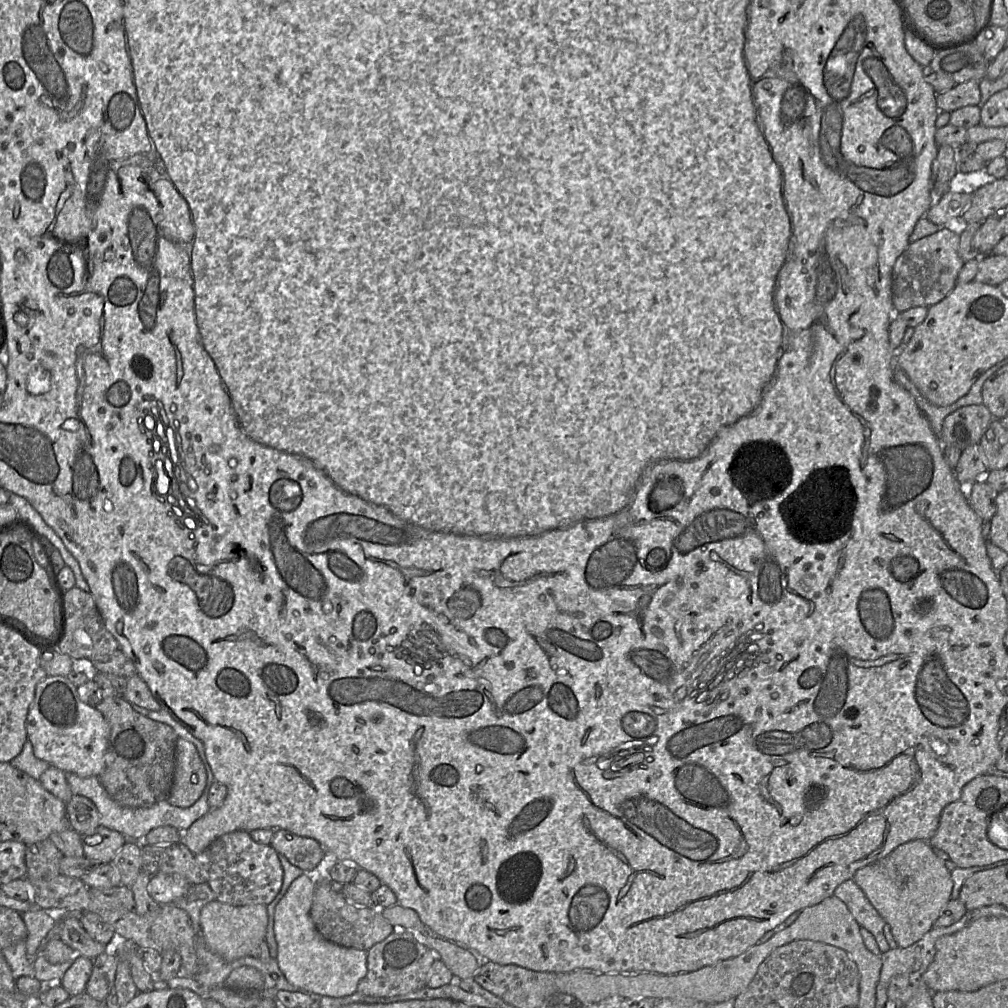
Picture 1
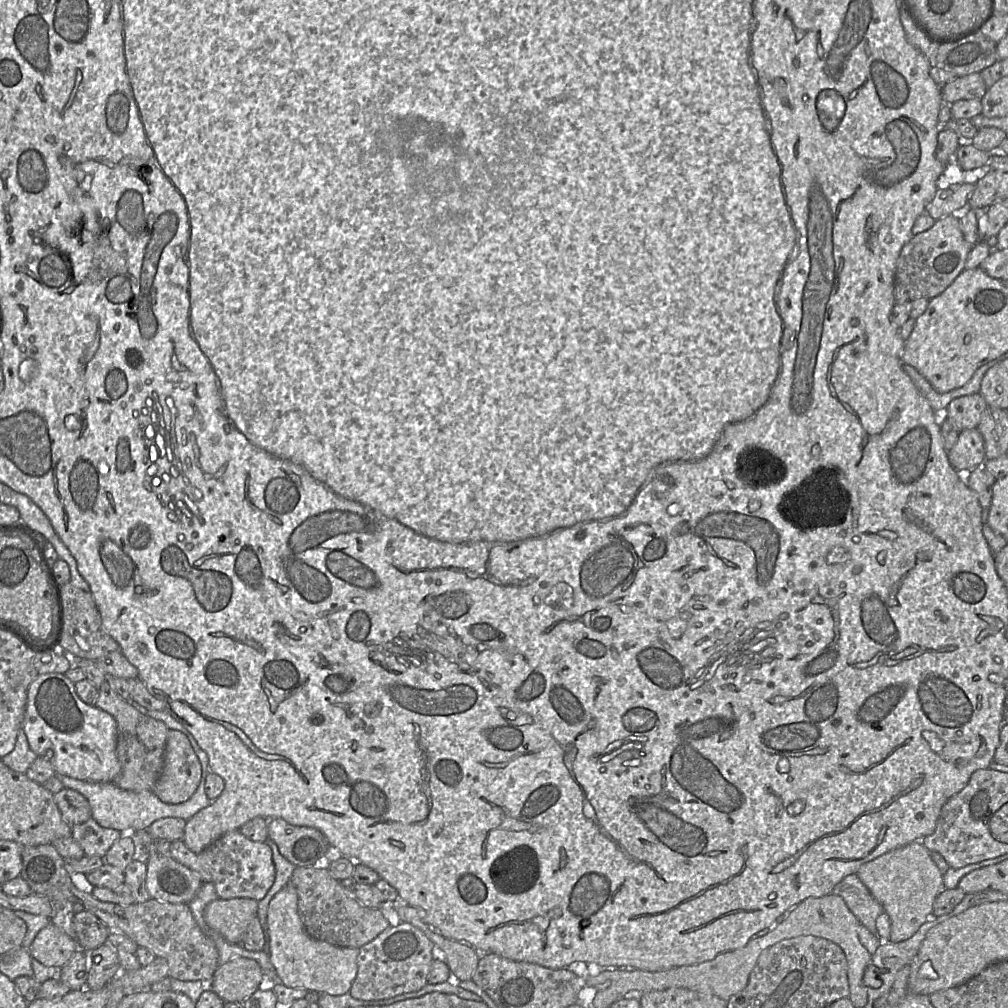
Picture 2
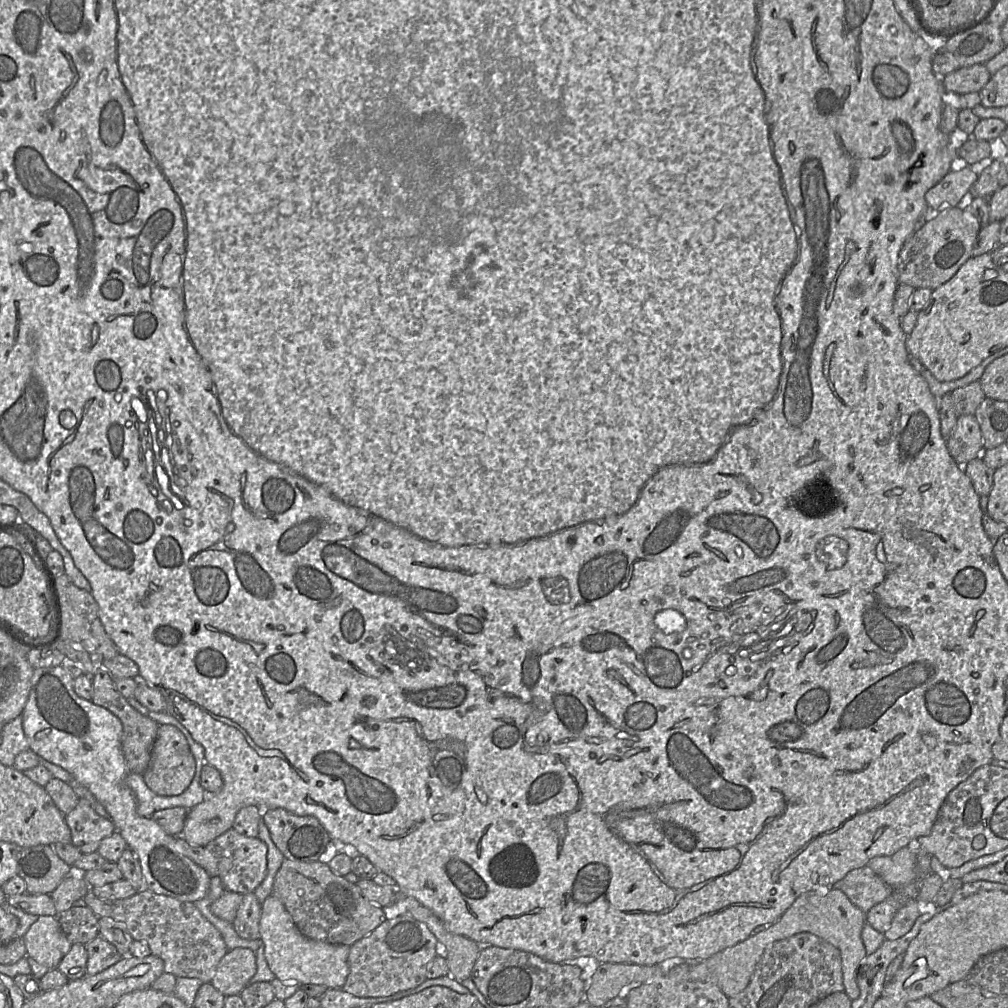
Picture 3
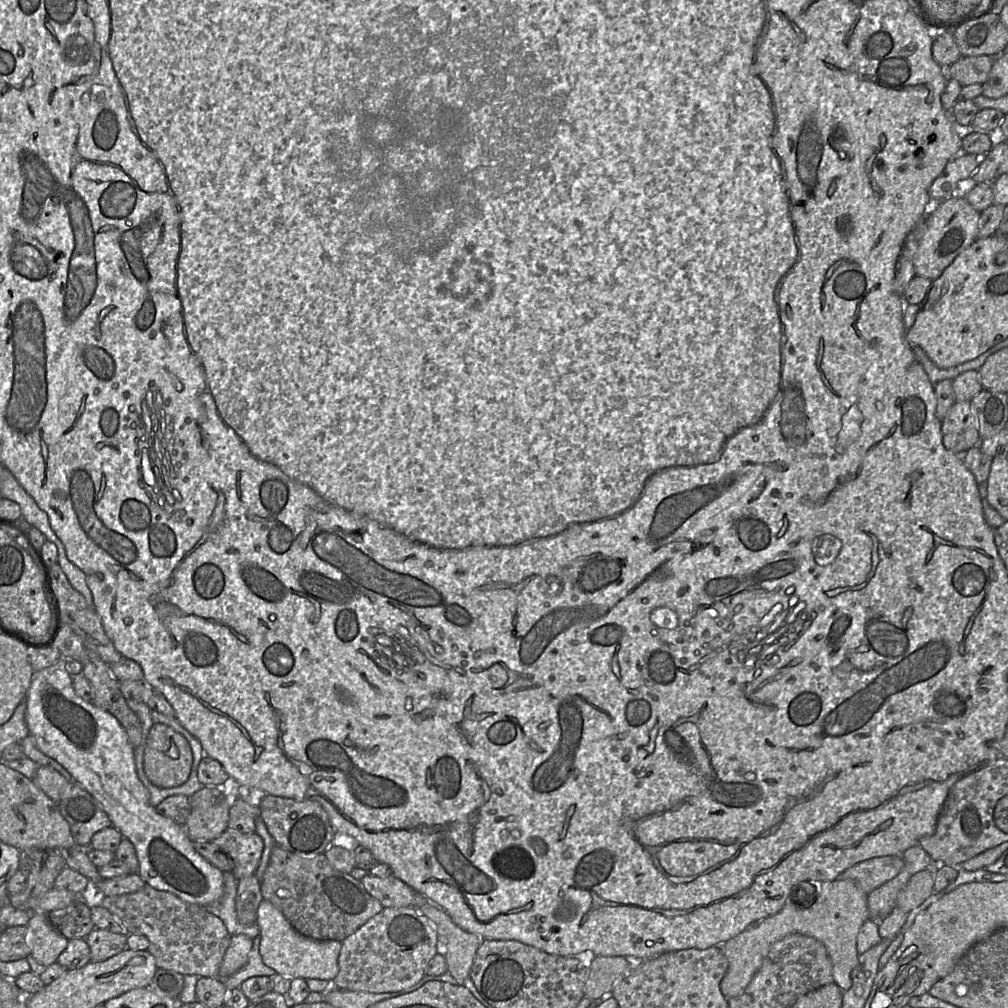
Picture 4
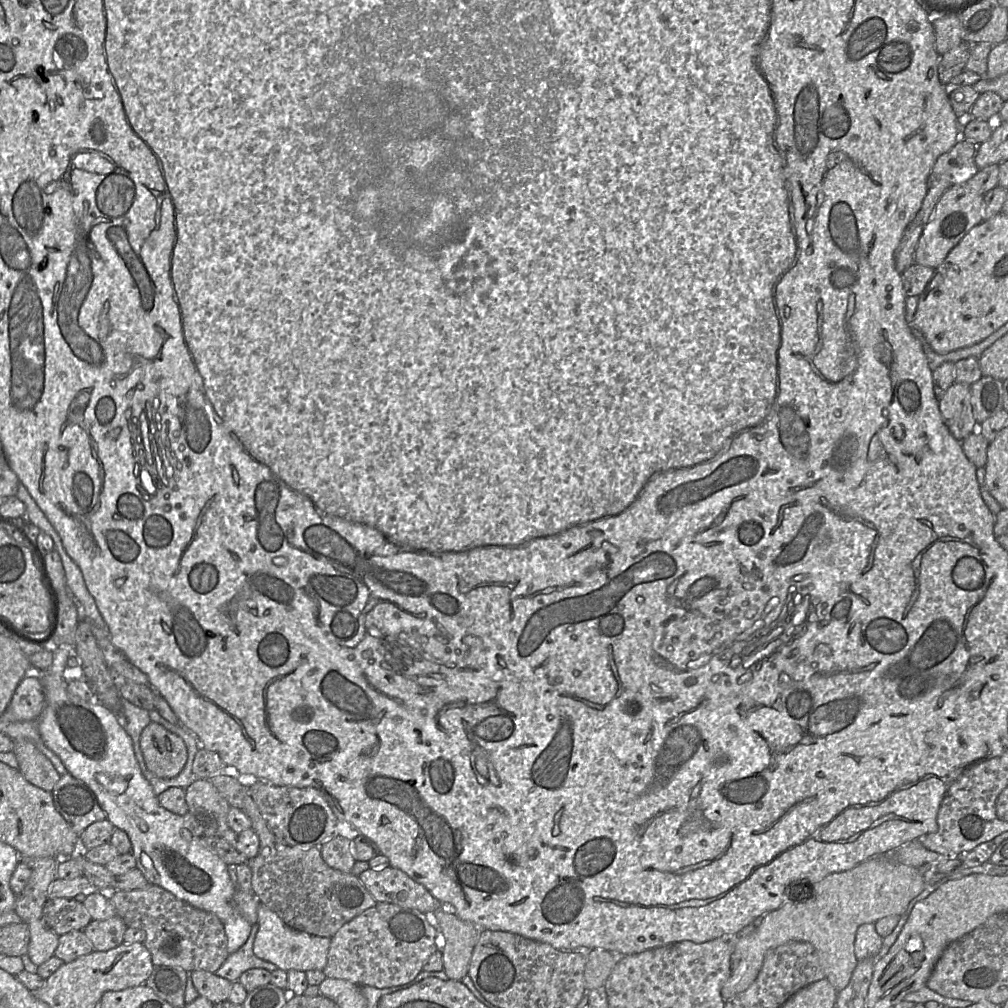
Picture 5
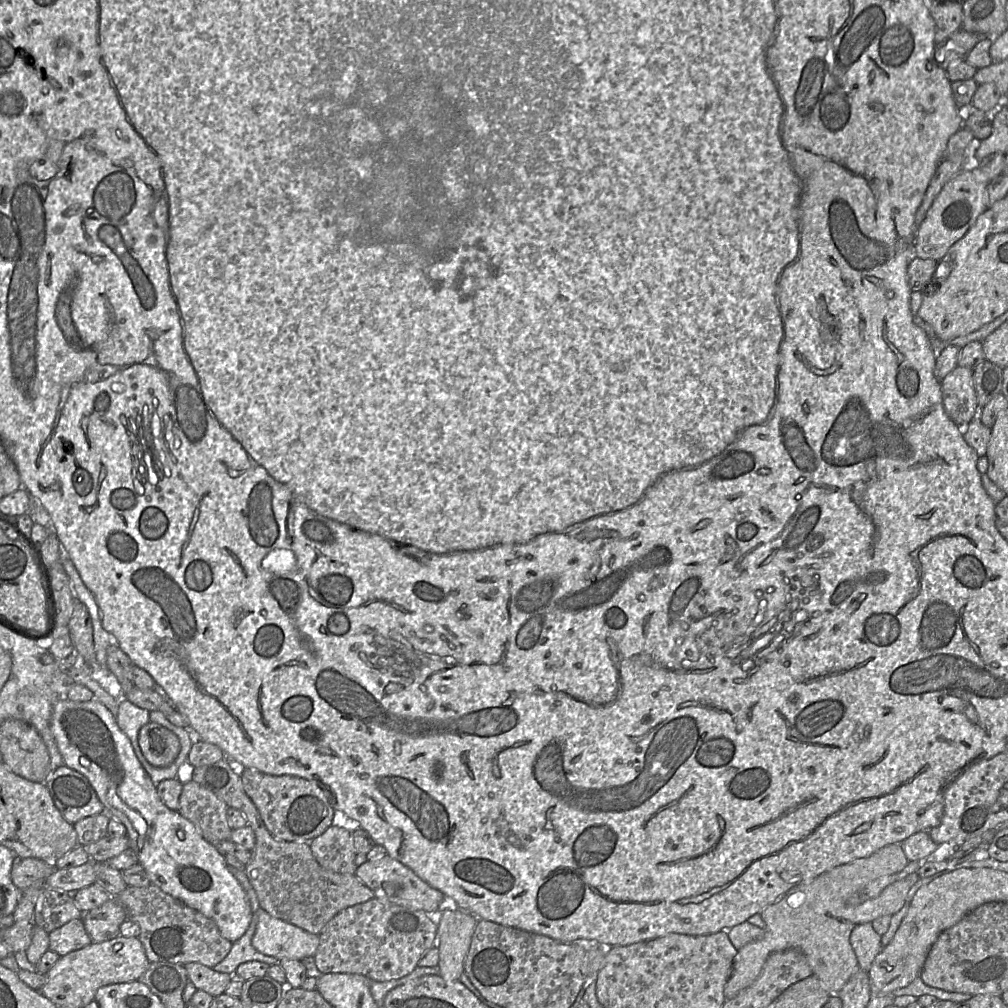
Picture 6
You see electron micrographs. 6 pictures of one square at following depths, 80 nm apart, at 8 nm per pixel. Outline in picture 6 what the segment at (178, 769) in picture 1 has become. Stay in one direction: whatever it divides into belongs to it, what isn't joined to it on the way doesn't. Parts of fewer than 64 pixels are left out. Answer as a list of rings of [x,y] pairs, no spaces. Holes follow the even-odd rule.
[[[151,721],[140,728],[138,743],[145,759],[160,768],[170,766],[181,749],[179,739],[172,731]]]

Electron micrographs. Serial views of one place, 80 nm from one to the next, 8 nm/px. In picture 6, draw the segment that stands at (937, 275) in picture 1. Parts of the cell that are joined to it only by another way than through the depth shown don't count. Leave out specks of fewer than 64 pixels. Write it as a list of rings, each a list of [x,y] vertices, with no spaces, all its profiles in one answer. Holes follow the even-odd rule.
[[[979,167],[973,171],[962,170],[942,188],[929,208],[925,219],[916,230],[914,256],[922,259],[941,260],[949,248],[961,239],[987,209],[987,186]]]

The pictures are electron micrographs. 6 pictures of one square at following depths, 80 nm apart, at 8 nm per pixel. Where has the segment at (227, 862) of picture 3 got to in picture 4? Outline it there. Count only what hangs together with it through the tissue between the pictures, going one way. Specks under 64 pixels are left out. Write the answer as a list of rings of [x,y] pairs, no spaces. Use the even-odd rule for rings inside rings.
[[[227,829],[212,840],[212,843],[232,859],[234,867],[231,872],[237,880],[255,874],[264,849],[263,840],[255,832],[242,834],[237,831]]]

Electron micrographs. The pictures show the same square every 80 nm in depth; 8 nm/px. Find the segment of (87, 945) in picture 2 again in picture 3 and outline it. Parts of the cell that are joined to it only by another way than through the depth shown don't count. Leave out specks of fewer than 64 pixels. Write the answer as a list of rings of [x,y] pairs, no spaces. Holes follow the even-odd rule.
[[[74,905],[55,917],[71,943],[86,945],[99,934],[99,917],[87,906]]]

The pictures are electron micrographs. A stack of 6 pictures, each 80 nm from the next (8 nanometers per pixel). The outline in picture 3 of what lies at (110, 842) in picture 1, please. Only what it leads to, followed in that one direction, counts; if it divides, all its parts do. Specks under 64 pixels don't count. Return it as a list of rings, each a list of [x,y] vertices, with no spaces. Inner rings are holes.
[[[83,798],[65,815],[65,821],[71,831],[71,842],[82,854],[97,852],[100,842],[116,831],[112,820],[98,815]]]

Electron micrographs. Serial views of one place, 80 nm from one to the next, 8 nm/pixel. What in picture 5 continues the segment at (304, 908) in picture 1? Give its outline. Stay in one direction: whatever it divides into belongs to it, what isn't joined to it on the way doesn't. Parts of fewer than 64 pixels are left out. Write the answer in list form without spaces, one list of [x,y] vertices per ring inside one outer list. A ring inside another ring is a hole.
[[[260,903],[257,917],[258,932],[253,944],[253,952],[257,957],[275,964],[277,968],[286,972],[291,969],[304,972],[324,969],[327,963],[330,938],[295,930],[286,925],[275,912]]]

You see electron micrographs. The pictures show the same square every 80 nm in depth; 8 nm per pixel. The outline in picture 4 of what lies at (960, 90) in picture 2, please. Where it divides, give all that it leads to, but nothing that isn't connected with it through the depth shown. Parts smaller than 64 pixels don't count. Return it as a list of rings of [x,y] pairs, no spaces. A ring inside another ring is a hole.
[[[988,55],[961,57],[946,69],[947,80],[954,79],[960,86],[983,84],[991,71],[994,57]]]

